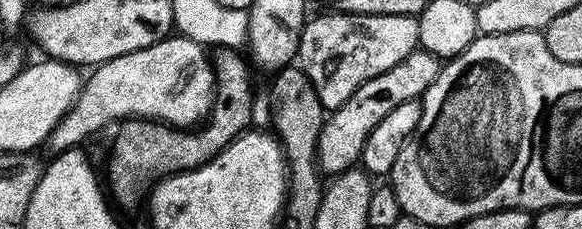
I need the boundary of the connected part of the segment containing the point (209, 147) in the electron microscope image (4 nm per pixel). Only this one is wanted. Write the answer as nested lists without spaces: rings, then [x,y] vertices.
[[[220,49],[212,59],[216,96],[205,125],[196,130],[179,129],[148,118],[125,118],[119,122],[108,157],[106,185],[111,200],[124,209],[134,208],[153,182],[173,173],[197,169],[216,157],[241,133],[249,132],[252,121],[252,73],[241,52]]]

